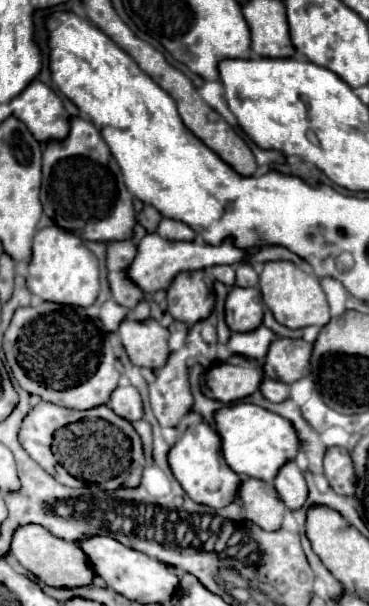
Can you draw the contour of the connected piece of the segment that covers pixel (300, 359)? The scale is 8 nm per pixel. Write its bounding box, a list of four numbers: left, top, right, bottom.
[264,339,312,383]

